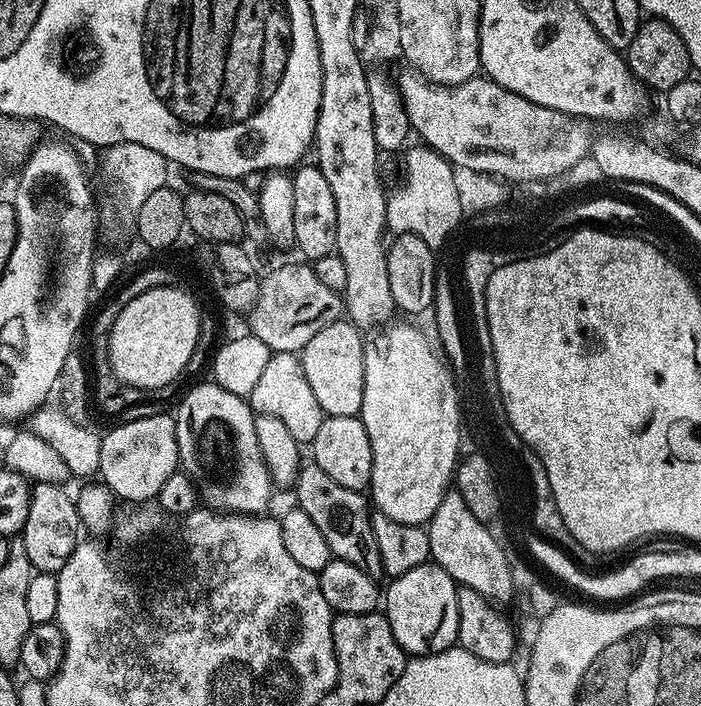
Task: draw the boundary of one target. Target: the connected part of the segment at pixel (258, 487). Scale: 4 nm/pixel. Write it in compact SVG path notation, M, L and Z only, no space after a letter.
M215 382L196 384L179 401L180 409L174 412L180 468L198 489L199 499L208 510L219 510L224 514L264 514L272 500L274 485L272 475L262 456L262 446L258 446L258 434L254 434L256 416L251 403L230 390L222 390Z

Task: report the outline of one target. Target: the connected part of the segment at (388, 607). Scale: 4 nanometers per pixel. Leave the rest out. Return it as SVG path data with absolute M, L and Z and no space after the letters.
M429 562L422 566L414 566L414 570L406 570L406 574L395 577L392 584L382 596L382 611L388 617L390 630L394 630L394 638L404 647L405 653L412 656L429 656L435 652L444 652L457 643L458 634L458 585L455 580L442 570L442 566Z

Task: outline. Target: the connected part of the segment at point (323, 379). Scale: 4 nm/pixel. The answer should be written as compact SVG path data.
M341 318L319 330L299 353L306 382L318 398L325 416L359 416L364 389L364 342L357 325Z

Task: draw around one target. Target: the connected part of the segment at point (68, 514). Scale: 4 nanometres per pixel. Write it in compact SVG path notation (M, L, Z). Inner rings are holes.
M36 482L31 485L26 522L18 539L26 546L26 555L36 572L60 572L76 549L82 525L73 493L68 493L66 489L64 484Z

